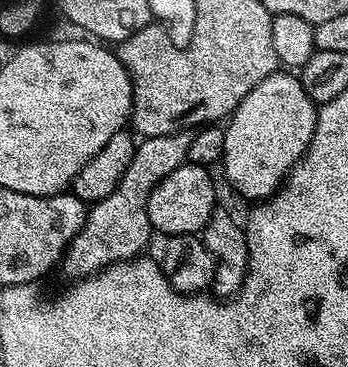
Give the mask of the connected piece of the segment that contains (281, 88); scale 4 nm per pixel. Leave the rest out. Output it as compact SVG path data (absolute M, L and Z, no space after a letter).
M279 70L260 86L252 86L225 125L220 168L226 171L227 182L249 202L270 199L308 150L317 121L318 108L297 75Z

